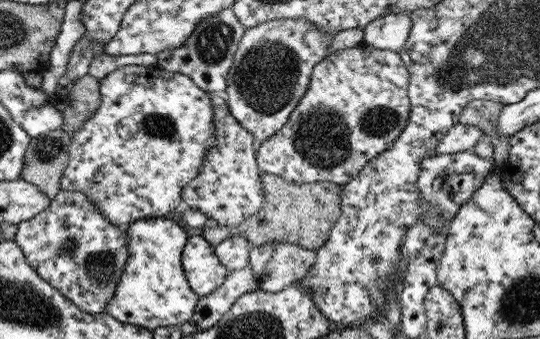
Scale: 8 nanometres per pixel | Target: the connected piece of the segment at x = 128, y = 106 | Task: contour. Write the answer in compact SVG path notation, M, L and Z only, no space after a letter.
M133 64L121 66L121 68L117 68L111 74L107 74L105 78L99 80L99 92L101 96L98 110L85 121L81 128L71 135L72 140L68 147L68 164L63 171L63 175L61 175L60 188L66 192L82 193L113 226L122 228L141 219L169 216L175 210L182 208L184 203L182 189L198 175L208 149L214 144L213 115L215 115L215 112L213 112L213 106L211 106L209 93L201 90L187 74L169 72L158 66L137 66Z

